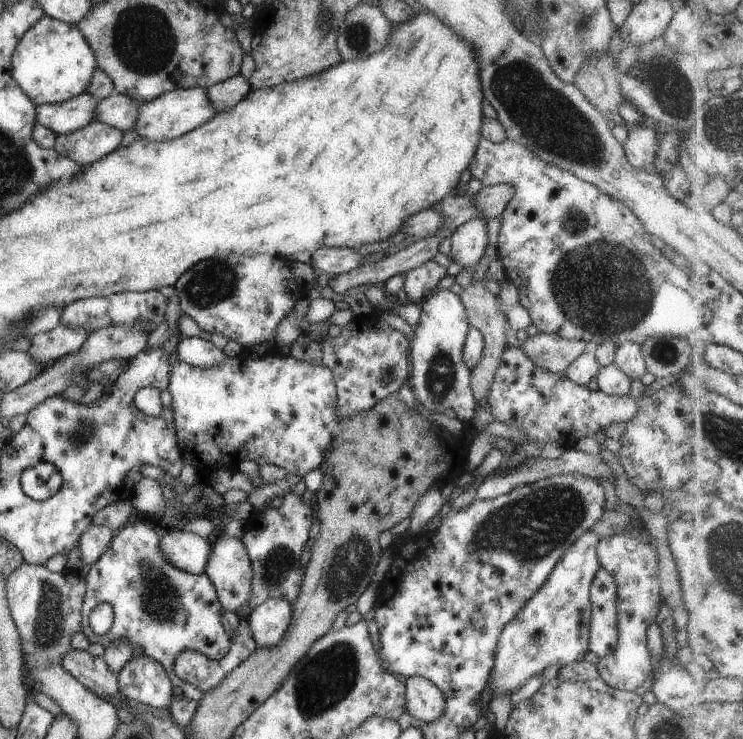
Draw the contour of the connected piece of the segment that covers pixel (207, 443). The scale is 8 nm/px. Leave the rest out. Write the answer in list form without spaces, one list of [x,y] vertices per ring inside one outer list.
[[[285,353],[282,356],[278,354],[266,354],[257,360],[252,358],[243,358],[240,355],[236,357],[227,357],[220,366],[212,366],[207,369],[201,369],[184,362],[176,361],[174,368],[169,376],[168,392],[172,395],[172,402],[170,408],[173,414],[173,421],[175,426],[175,433],[177,436],[177,445],[182,452],[182,460],[189,461],[200,479],[216,480],[215,474],[217,471],[232,471],[236,473],[239,470],[239,464],[242,460],[253,460],[260,466],[264,464],[275,464],[286,470],[287,473],[303,477],[304,474],[310,472],[314,468],[318,468],[324,460],[325,451],[331,446],[333,438],[336,436],[339,427],[338,414],[336,414],[337,388],[332,371],[324,365],[314,366],[310,362],[302,362],[296,360],[290,353]]]

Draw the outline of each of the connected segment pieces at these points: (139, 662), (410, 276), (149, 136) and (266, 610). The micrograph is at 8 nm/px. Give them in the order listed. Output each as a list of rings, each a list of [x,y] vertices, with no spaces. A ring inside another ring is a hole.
[[[142,656],[128,660],[118,674],[119,693],[154,710],[170,710],[173,684],[158,660]]]
[[[432,259],[406,271],[404,273],[404,290],[407,294],[407,301],[418,304],[434,293],[440,280],[448,274],[446,269]]]
[[[192,87],[188,89],[174,89],[160,95],[149,103],[139,103],[138,118],[134,124],[134,132],[138,139],[146,140],[172,140],[180,135],[188,134],[199,126],[206,124],[215,114],[212,102],[208,100],[206,88]]]
[[[268,598],[247,616],[252,638],[260,648],[280,643],[292,622],[293,603],[283,598]]]

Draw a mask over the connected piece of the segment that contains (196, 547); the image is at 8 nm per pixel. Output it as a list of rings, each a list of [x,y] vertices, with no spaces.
[[[184,531],[162,532],[160,548],[166,560],[184,572],[200,574],[205,572],[213,538],[202,537]]]

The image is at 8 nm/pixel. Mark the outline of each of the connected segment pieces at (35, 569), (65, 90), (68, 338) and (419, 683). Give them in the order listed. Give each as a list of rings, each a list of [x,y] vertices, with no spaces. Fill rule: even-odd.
[[[23,562],[16,570],[12,571],[12,574],[5,577],[5,583],[8,608],[10,608],[19,632],[25,662],[28,665],[36,666],[36,668],[61,664],[64,654],[68,654],[72,649],[70,646],[72,636],[81,630],[81,610],[87,589],[86,579],[84,580],[80,573],[66,568],[61,572],[51,572],[44,565]]]
[[[46,14],[20,38],[11,57],[14,80],[35,105],[60,104],[86,92],[98,67],[96,55],[77,23],[62,22]]]
[[[58,324],[56,328],[48,332],[41,332],[31,337],[29,353],[34,362],[46,367],[62,356],[76,352],[84,344],[88,335],[82,327],[76,330],[76,328]]]
[[[410,676],[405,685],[407,712],[415,722],[434,722],[444,716],[447,700],[433,682],[422,676]]]

